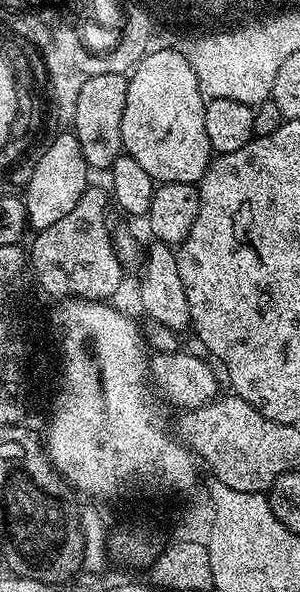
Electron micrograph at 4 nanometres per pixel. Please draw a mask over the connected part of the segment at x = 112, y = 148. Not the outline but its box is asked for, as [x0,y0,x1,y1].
[71,73,129,172]

